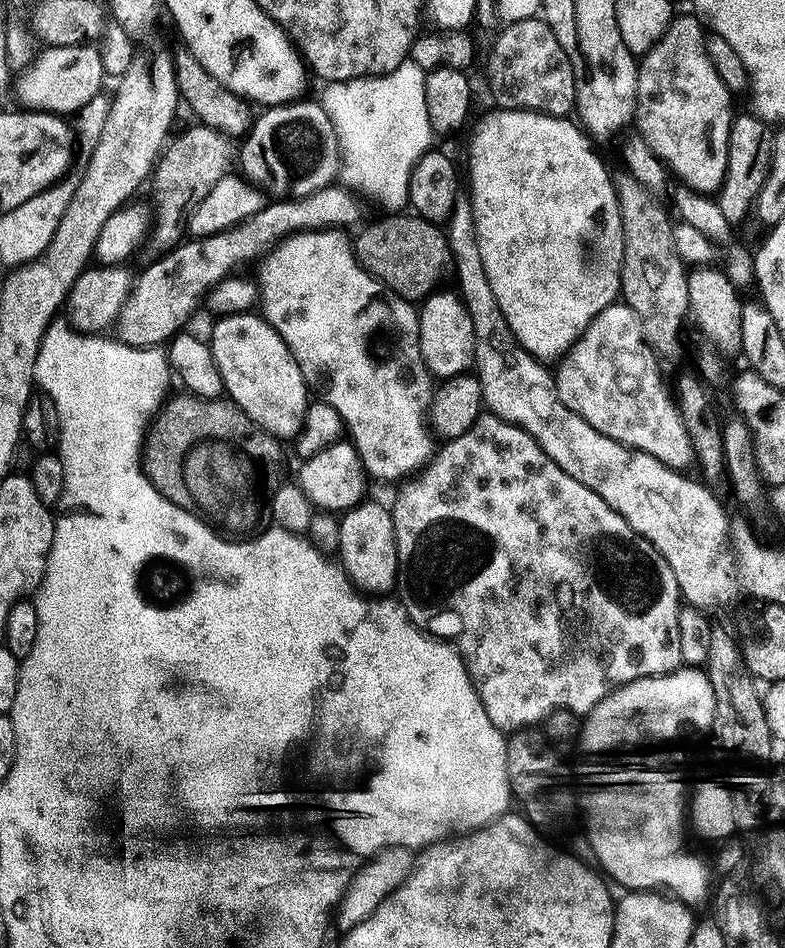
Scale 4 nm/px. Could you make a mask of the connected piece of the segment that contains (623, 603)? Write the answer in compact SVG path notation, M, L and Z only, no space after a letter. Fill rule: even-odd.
M491 414L481 416L480 421L478 421L473 428L469 428L463 433L465 436L460 436L457 440L450 441L441 452L439 449L435 460L429 463L421 478L409 479L407 483L401 487L405 488L401 490L400 497L396 500L396 505L391 505L390 508L392 521L394 522L394 530L396 531L396 541L398 542L398 558L400 559L400 578L398 584L400 587L399 592L401 592L398 592L399 599L402 601L404 607L408 609L408 615L412 617L412 623L415 624L420 631L428 633L429 636L437 640L442 640L453 645L456 651L464 657L464 662L468 665L468 673L472 675L472 683L475 684L476 691L480 694L480 701L484 703L484 709L490 718L490 722L499 732L505 734L516 732L519 728L532 728L535 724L539 724L539 726L543 725L546 718L559 713L561 710L567 710L573 714L580 714L580 712L584 712L583 714L591 714L593 710L597 708L607 696L612 695L616 689L624 688L626 685L633 684L639 680L646 680L651 676L671 676L672 673L680 671L684 664L682 646L679 642L682 597L680 595L678 582L675 581L675 576L671 572L670 566L668 566L667 562L660 556L655 546L652 545L646 537L638 535L634 529L627 524L626 518L616 513L615 510L607 505L606 501L594 492L594 490L590 490L580 482L576 482L574 478L570 478L570 475L564 472L562 474L554 474L554 484L550 482L550 488L548 488L548 484L546 484L546 488L540 486L540 490L532 490L532 486L528 486L526 492L536 492L534 498L532 498L532 496L530 496L530 498L514 498L514 500L510 498L510 502L522 502L522 500L524 500L524 502L534 502L534 504L540 504L540 506L506 506L506 492L500 492L498 496L490 496L490 492L484 490L484 450L496 450L496 446L498 446L500 442L504 442L504 440L496 440L496 442L494 442L494 434L496 434L496 438L502 438L502 434L506 434L506 440L508 440L508 438L510 438L510 432L508 432L504 426L511 425L510 422L502 421ZM464 474L466 474L466 480L468 480L468 476L470 476L470 484L472 484L472 486L456 486L456 498L450 498L450 496L448 496L450 490L452 490L454 486L430 486L432 482L436 484L436 480L438 480L438 484L440 484L442 480L448 480L450 484L454 484L454 476L460 476L460 480L462 480Z

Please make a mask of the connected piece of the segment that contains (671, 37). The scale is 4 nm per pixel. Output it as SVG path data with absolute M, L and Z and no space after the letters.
M677 15L668 32L648 51L638 64L638 94L636 95L635 127L642 138L650 146L650 150L668 167L673 177L680 179L683 187L702 196L711 197L719 193L728 173L728 151L730 150L730 134L732 133L733 92L726 82L718 78L718 70L708 57L706 50L706 28L695 15Z

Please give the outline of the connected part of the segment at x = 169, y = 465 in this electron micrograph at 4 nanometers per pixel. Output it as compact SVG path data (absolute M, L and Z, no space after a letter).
M183 394L173 395L159 409L154 423L146 436L146 447L142 452L142 471L149 482L156 487L166 500L174 506L190 512L190 496L180 480L180 462L186 450L202 450L202 440L210 434L216 440L224 436L224 430L236 432L236 442L248 444L248 450L262 460L262 470L267 469L280 456L281 445L276 437L263 432L257 424L252 423L244 411L227 398L219 400L202 400L199 396Z

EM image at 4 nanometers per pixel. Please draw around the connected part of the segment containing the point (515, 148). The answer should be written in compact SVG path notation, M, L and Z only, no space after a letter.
M492 110L492 113L481 122L476 137L472 140L472 150L468 154L468 174L466 170L466 184L472 187L470 190L470 197L473 204L474 222L477 224L477 240L478 249L482 254L482 263L486 270L486 276L490 280L490 287L494 290L494 295L498 298L498 304L501 307L502 314L505 315L506 322L509 323L510 330L516 336L517 343L525 349L534 359L541 362L559 362L568 355L568 351L581 340L584 336L584 331L592 325L594 318L598 318L598 314L602 314L602 310L606 310L611 304L617 303L621 299L622 293L620 287L622 286L622 266L624 265L624 231L622 230L622 218L620 217L620 203L616 197L616 185L614 183L614 176L608 173L606 165L600 161L600 156L595 152L593 141L586 135L583 127L579 123L573 122L568 118L561 118L558 116L543 116L540 112L506 112L503 110Z

